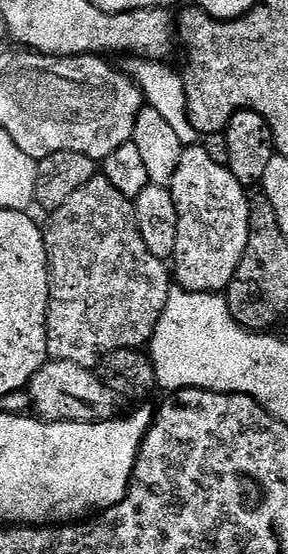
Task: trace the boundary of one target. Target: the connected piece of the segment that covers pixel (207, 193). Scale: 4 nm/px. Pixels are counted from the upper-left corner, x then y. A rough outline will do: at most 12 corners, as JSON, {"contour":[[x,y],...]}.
{"contour":[[200,145],[169,188],[172,275],[225,292],[250,236],[250,196]]}

